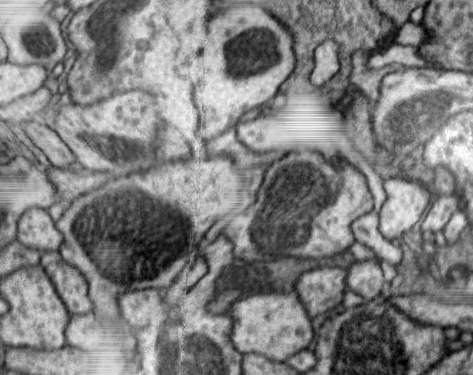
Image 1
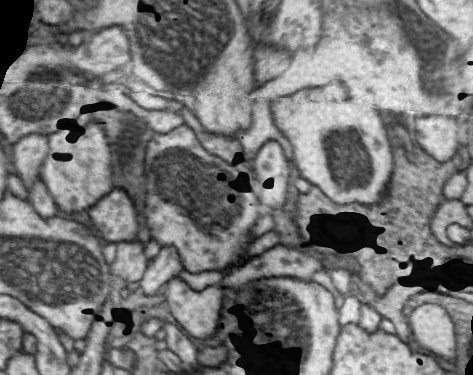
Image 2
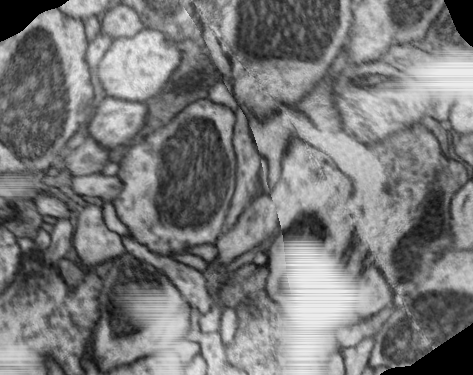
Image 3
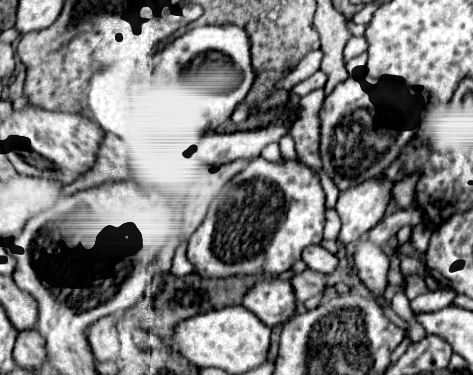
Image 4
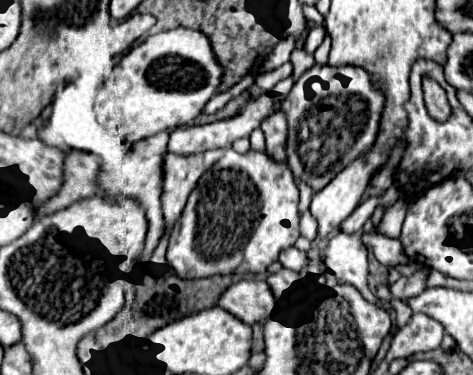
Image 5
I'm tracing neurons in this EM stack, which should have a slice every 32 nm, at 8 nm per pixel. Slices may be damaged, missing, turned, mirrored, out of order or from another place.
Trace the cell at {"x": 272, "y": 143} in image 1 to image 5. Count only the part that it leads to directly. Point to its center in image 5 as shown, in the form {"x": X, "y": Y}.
{"x": 187, "y": 141}

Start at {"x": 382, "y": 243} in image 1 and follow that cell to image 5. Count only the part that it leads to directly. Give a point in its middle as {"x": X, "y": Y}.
{"x": 291, "y": 258}

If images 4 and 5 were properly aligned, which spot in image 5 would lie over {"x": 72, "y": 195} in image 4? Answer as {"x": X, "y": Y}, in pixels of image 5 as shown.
{"x": 41, "y": 222}

